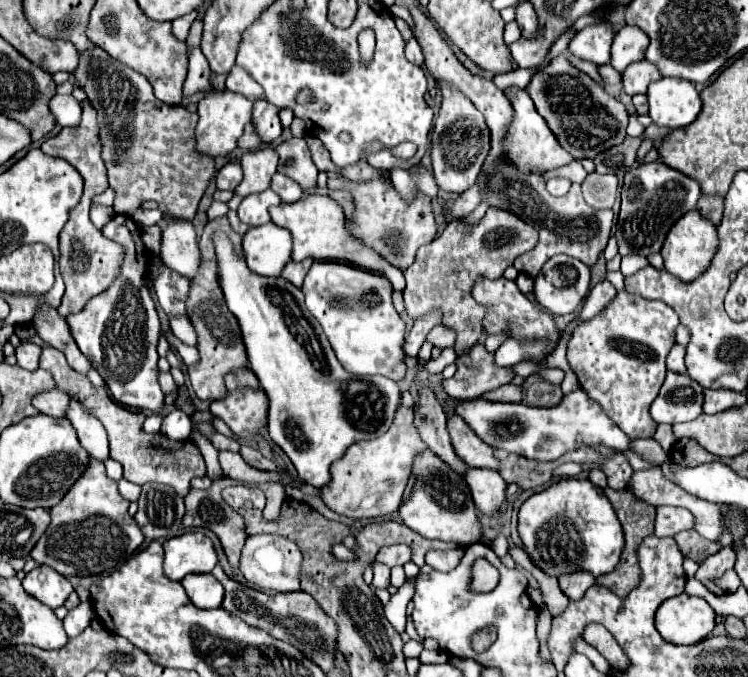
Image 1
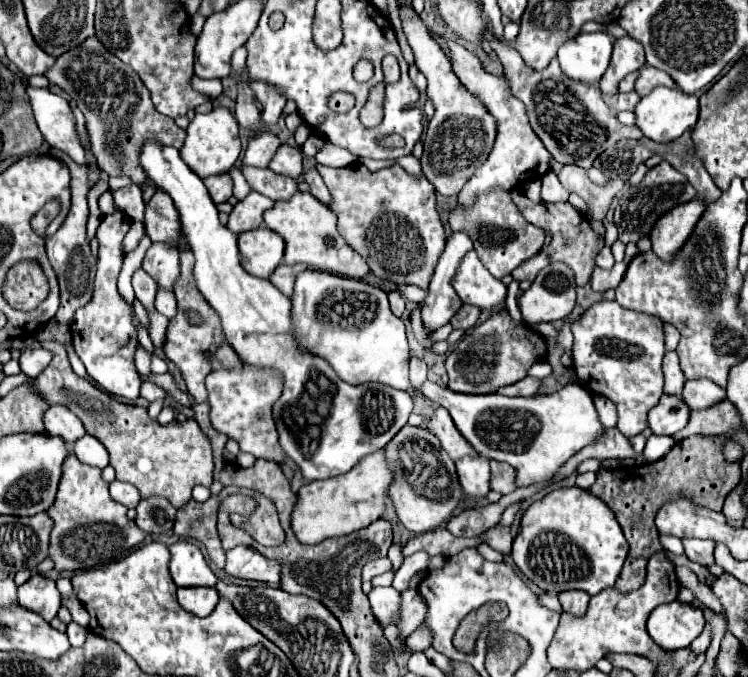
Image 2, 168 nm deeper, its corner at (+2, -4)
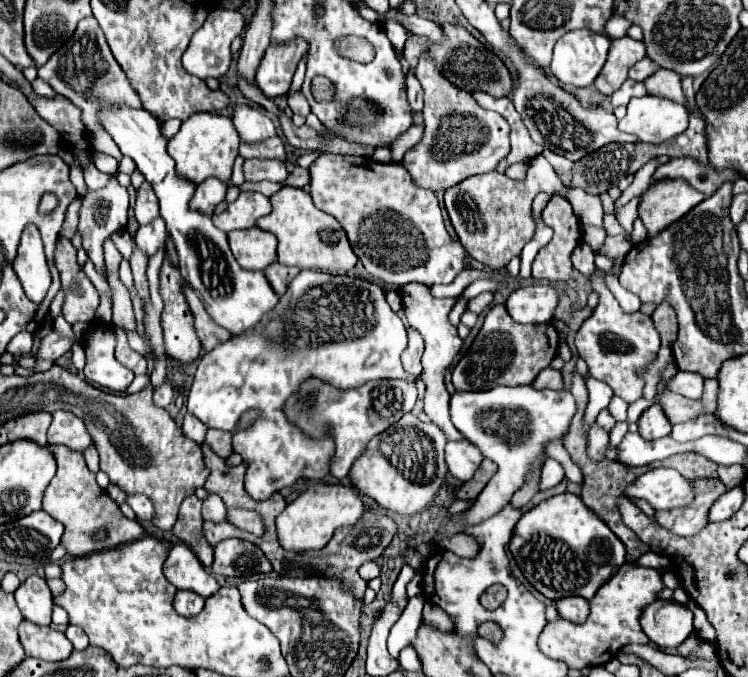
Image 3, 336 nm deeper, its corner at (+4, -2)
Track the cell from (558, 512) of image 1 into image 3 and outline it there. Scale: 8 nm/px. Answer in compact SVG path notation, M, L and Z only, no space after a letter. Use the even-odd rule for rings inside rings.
M570 492L552 496L524 512L514 528L514 536L508 548L526 580L550 600L560 600L566 596L582 596L590 600L596 590L626 562L626 548L622 540L618 540L618 536L614 536L614 532L590 508L586 508L580 496Z

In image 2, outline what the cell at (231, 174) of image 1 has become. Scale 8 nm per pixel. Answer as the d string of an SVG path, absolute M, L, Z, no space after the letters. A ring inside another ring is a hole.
M220 174L220 176L210 176L204 180L210 198L214 204L226 202L232 196L232 178L228 174Z

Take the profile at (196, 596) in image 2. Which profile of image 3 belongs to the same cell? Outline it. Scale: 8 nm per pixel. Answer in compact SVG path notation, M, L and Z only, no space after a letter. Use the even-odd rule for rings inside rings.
M178 590L174 598L174 608L182 616L194 616L200 614L200 610L204 608L204 598L190 590Z

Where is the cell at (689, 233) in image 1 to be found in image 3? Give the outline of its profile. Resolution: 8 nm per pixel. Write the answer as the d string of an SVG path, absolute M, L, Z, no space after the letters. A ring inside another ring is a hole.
M662 180L662 184L652 184L640 196L640 220L644 222L648 236L658 236L664 228L678 222L702 200L704 196L692 190L688 184L682 184L682 180Z

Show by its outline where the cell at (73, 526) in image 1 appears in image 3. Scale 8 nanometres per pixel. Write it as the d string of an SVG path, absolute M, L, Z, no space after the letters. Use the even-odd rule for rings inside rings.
M64 444L50 446L54 450L54 458L58 464L58 472L44 494L42 508L56 520L64 524L62 534L62 546L66 548L66 554L72 558L88 556L92 552L110 550L126 542L134 542L142 538L144 528L138 520L128 520L118 504L96 484L96 474L86 468L86 462L82 460L82 454L76 450L66 448Z

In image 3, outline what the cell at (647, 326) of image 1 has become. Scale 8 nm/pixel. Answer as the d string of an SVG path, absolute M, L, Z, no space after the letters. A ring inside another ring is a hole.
M600 270L592 278L592 288L594 288L594 292L600 294L600 302L594 308L592 316L586 318L584 324L576 332L576 336L574 336L576 350L578 350L580 358L588 364L588 374L592 378L606 382L614 390L616 396L620 396L622 400L632 404L644 396L642 370L646 370L656 360L658 348L660 348L660 336L658 336L650 316L646 316L642 312L626 314L620 308L618 300L612 296L612 292L600 282Z

